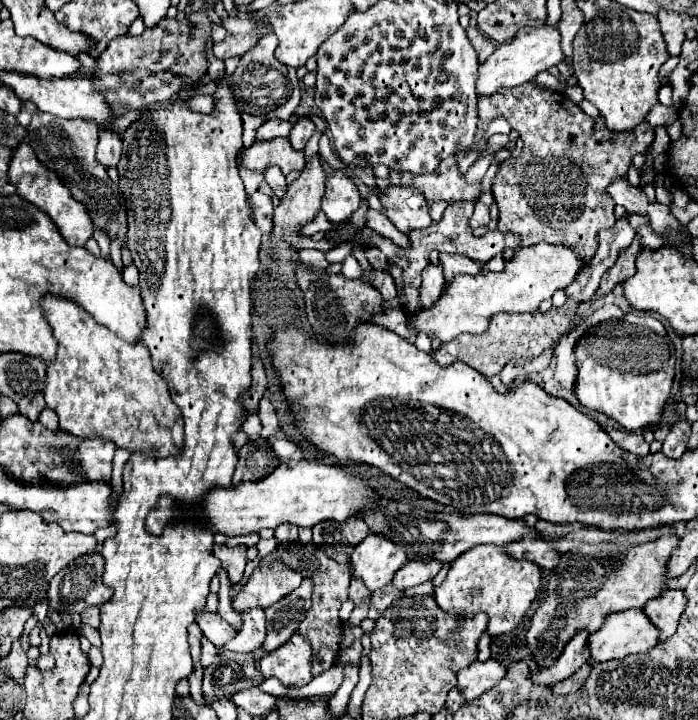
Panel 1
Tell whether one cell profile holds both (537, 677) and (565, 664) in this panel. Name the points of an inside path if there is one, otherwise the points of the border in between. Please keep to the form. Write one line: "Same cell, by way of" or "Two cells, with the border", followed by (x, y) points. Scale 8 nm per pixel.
Same cell, by way of (551, 677)

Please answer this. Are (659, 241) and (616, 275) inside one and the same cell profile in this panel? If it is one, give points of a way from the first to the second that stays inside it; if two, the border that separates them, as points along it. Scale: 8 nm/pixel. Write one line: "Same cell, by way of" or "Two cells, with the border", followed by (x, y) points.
Two cells, with the border (636, 235), (640, 237), (641, 243), (642, 245), (644, 245), (645, 249)

